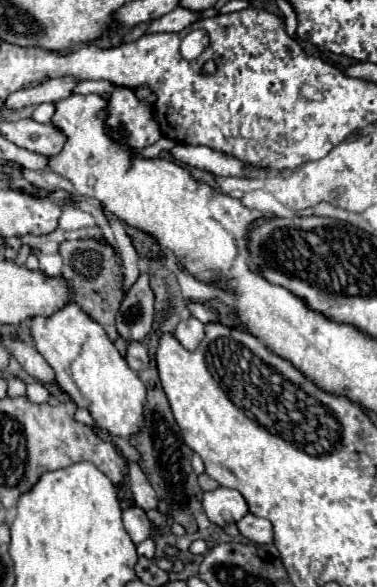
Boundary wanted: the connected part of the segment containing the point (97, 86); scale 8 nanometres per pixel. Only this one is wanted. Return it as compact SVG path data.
M84 80L78 82L72 90L72 94L104 94L104 92L112 92L114 84L106 82L106 80Z

